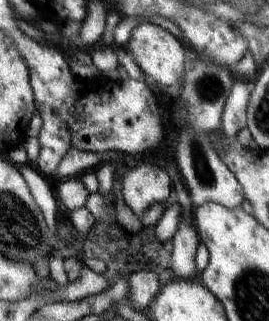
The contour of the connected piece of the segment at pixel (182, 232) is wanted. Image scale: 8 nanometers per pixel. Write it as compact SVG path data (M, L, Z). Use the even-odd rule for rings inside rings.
M181 213L181 218L178 221L178 226L175 230L176 234L170 239L173 243L170 267L175 273L175 279L188 280L189 277L196 275L199 271L196 266L195 254L201 241L193 221L189 223L182 216L183 213Z

